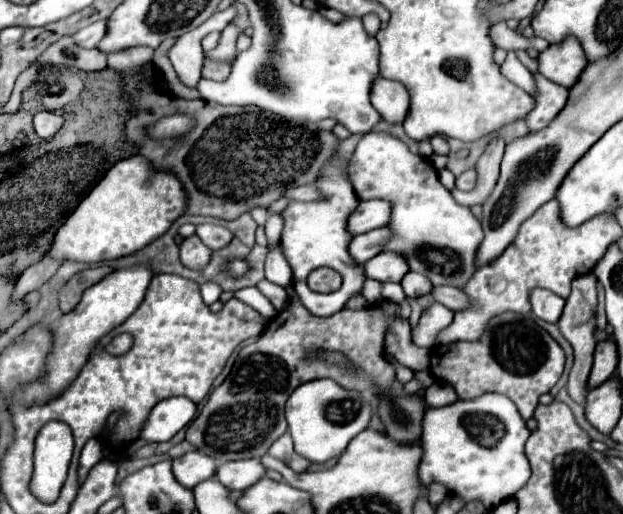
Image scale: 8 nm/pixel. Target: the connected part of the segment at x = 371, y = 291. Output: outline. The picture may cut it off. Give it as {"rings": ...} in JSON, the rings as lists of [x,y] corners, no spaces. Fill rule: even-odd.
{"rings":[[[368,278],[368,280],[364,282],[362,296],[364,296],[364,298],[370,302],[370,304],[376,304],[376,302],[380,302],[380,300],[382,300],[382,282]]]}

